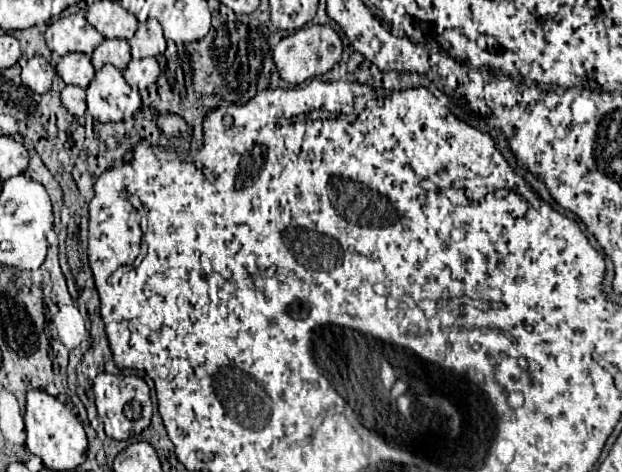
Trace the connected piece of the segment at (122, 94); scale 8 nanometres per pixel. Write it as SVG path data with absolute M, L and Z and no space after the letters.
M112 64L100 68L86 89L86 113L98 122L124 122L140 112L142 100Z

